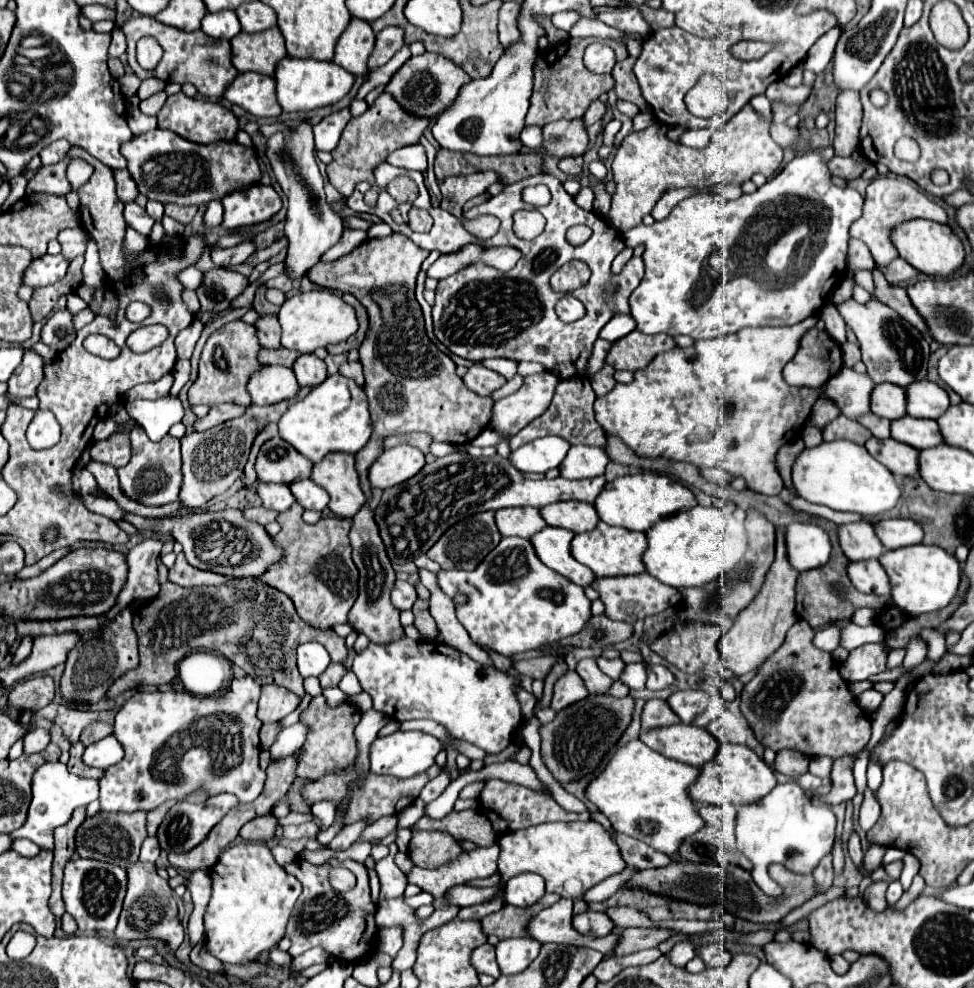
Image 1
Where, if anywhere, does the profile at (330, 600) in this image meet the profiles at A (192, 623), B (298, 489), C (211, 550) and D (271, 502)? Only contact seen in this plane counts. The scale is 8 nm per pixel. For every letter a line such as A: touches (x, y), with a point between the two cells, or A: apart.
A: touches (294, 606)
B: touches (300, 505)
C: touches (276, 563)
D: touches (287, 508)

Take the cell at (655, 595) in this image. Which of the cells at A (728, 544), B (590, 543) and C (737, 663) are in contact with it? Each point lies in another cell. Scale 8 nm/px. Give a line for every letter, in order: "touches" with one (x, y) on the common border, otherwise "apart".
A: touches (659, 580)
B: touches (620, 575)
C: apart

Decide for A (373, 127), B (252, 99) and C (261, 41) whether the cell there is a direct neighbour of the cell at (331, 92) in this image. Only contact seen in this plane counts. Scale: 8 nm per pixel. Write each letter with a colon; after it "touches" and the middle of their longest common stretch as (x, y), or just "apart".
A: apart
B: touches (276, 95)
C: touches (276, 63)

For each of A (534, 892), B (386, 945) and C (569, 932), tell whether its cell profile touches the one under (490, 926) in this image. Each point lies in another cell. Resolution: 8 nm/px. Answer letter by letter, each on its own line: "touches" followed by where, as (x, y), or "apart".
A: touches (514, 905)
B: apart
C: touches (527, 927)

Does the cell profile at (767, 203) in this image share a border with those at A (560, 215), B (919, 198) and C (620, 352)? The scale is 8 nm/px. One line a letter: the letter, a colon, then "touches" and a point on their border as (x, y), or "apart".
A: touches (638, 285)
B: touches (856, 219)
C: touches (653, 334)

